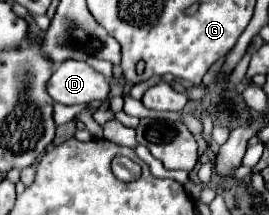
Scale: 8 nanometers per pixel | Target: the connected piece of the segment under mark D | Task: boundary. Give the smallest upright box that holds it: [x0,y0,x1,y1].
[46,59,110,105]

